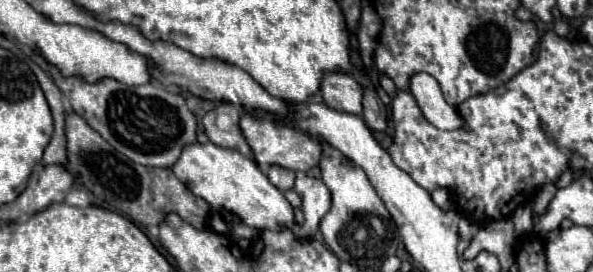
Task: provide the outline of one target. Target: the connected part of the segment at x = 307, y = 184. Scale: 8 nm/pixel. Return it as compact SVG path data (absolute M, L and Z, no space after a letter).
M298 174L294 190L302 198L304 223L299 229L296 224L291 230L299 239L310 239L318 230L318 222L330 210L330 190L326 190L322 180L310 178L306 174Z

